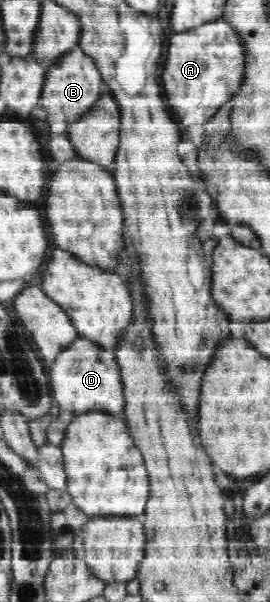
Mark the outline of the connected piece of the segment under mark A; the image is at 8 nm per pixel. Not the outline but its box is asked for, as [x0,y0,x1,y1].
[162,17,246,127]

